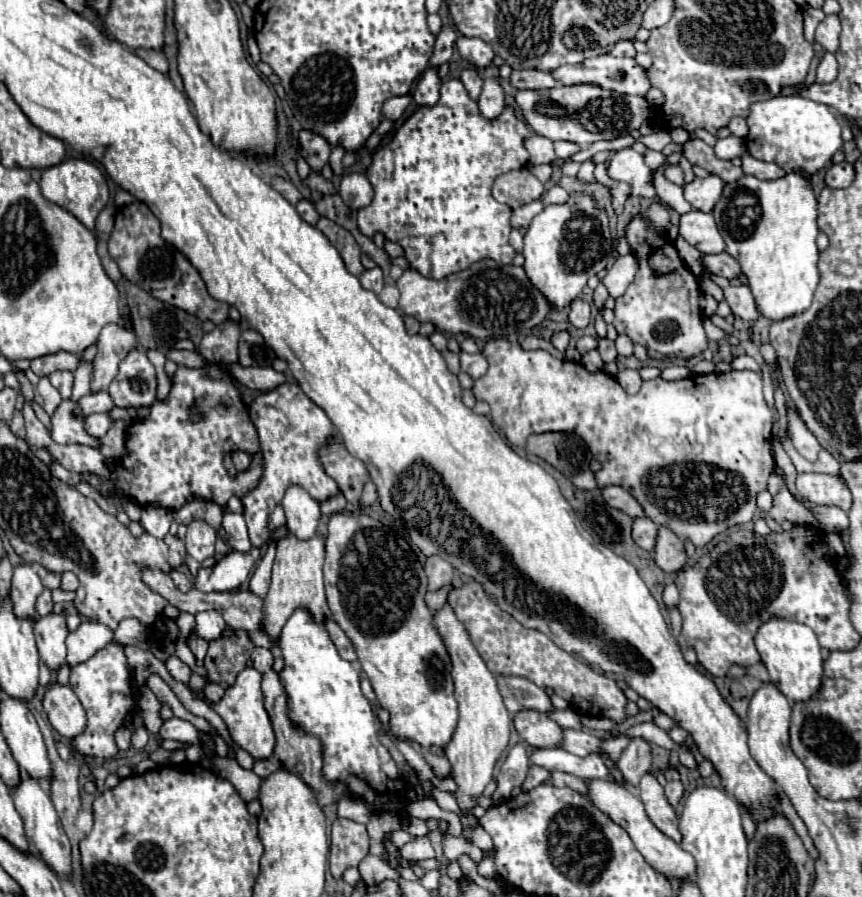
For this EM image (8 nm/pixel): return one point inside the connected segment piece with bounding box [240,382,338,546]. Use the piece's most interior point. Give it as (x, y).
(291, 428)

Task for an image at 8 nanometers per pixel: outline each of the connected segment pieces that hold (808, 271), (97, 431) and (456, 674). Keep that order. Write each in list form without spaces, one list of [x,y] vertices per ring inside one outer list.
[[[792,170],[778,180],[758,180],[756,176],[744,174],[742,180],[726,184],[722,198],[712,210],[718,230],[726,240],[726,252],[734,256],[744,276],[748,278],[750,290],[756,298],[758,310],[770,320],[782,320],[804,312],[812,304],[812,296],[818,288],[818,200],[810,178],[802,170]]]
[[[104,412],[104,414],[90,414],[90,416],[86,418],[86,432],[88,432],[90,436],[102,438],[102,436],[110,430],[110,424],[112,424],[112,422],[114,422],[114,420],[110,418],[108,412]]]
[[[444,606],[434,616],[434,626],[442,634],[448,654],[452,658],[452,680],[454,680],[454,696],[458,702],[458,724],[452,734],[452,740],[446,744],[444,752],[452,764],[454,780],[458,784],[456,800],[462,812],[468,812],[470,806],[482,796],[482,790],[494,776],[496,760],[510,740],[510,714],[502,702],[502,696],[496,686],[494,674],[486,668],[484,660],[476,652],[474,644],[468,638],[466,628],[458,622],[450,606]]]

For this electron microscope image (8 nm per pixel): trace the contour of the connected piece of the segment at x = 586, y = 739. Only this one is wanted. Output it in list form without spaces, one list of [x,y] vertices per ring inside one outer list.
[[[564,730],[562,748],[576,756],[588,756],[590,752],[600,752],[602,740],[582,730]]]

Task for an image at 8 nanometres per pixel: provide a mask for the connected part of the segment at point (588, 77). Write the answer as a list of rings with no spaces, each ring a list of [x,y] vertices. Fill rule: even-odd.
[[[610,54],[594,56],[580,64],[560,66],[552,74],[560,84],[592,82],[620,94],[638,94],[642,98],[646,98],[652,88],[644,68],[634,58],[616,58]]]

